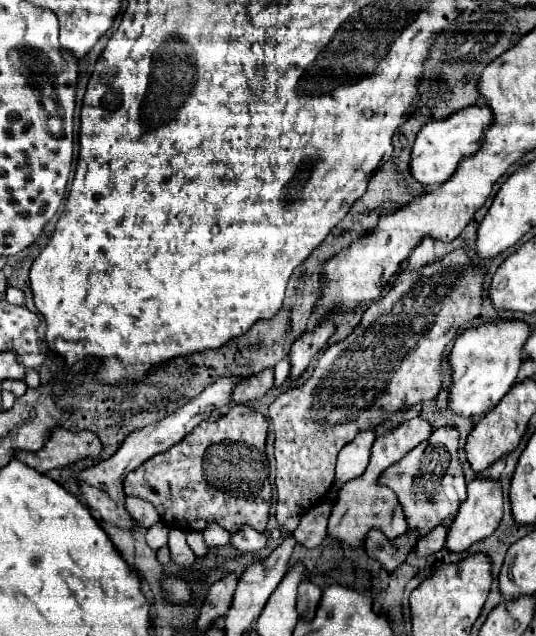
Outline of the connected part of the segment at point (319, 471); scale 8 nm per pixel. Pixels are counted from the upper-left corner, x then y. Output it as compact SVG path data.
M467 245L445 255L439 261L427 263L419 269L401 271L391 289L375 299L363 313L361 323L353 333L331 345L319 359L315 373L301 385L287 389L269 405L269 417L273 417L275 429L275 459L277 459L277 521L287 531L295 531L299 525L297 503L311 507L323 499L335 479L335 459L343 445L347 445L359 429L379 425L385 417L397 409L417 405L425 399L433 399L443 383L441 357L445 347L455 339L455 333L479 317L483 303L483 269L469 255Z

